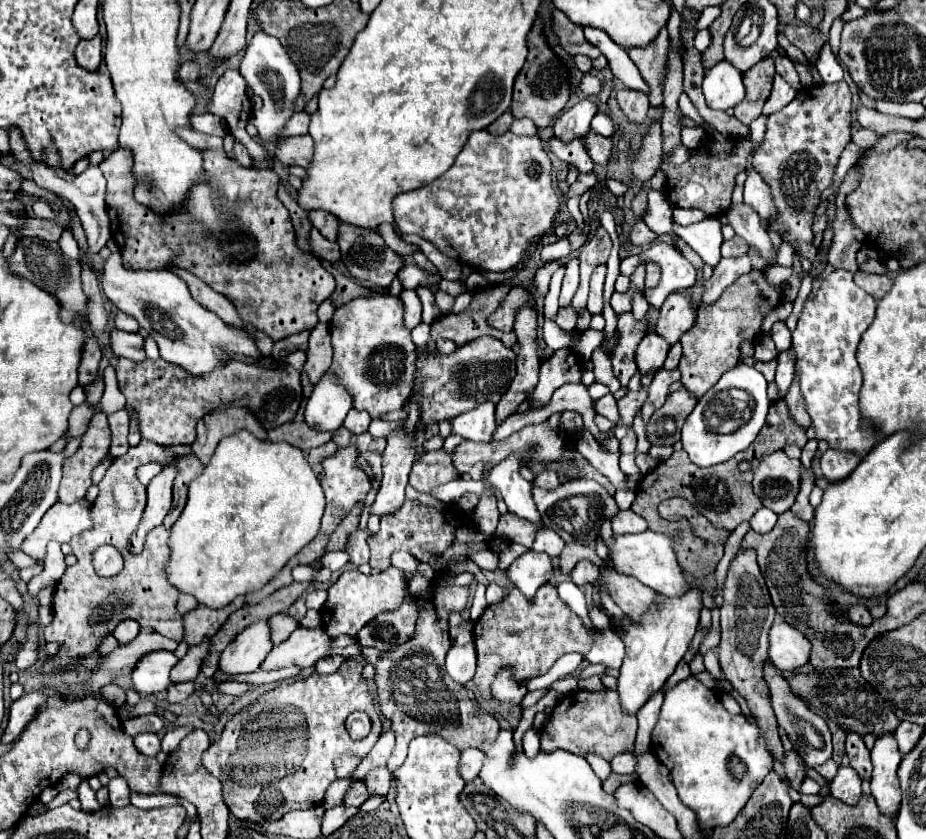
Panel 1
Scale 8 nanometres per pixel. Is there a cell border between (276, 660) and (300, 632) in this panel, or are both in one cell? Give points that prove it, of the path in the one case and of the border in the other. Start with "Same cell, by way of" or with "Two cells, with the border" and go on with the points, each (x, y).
Same cell, by way of (290, 646)

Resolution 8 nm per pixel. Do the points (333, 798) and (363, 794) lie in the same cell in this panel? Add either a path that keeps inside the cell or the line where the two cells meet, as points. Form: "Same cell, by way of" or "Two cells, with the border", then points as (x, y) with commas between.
Two cells, with the border (343, 804), (343, 801), (346, 800), (347, 793), (351, 790), (351, 787), (354, 786), (355, 781), (357, 779)

